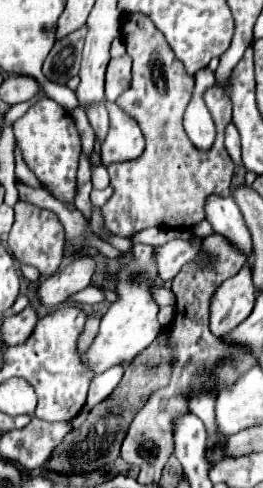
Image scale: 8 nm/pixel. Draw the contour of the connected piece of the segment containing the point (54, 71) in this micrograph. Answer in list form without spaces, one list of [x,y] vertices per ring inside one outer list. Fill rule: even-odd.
[[[86,27],[72,31],[68,37],[58,39],[44,61],[44,75],[56,77],[56,83],[68,83],[70,77],[78,75],[82,43],[84,43]]]

